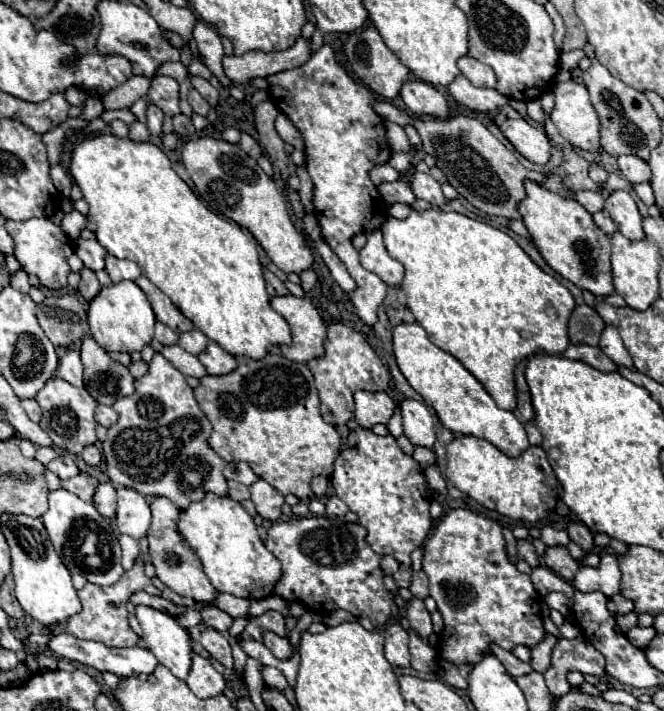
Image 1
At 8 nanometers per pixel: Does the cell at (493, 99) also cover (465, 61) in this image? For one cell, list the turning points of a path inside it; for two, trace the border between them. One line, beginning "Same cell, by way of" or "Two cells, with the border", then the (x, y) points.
Two cells, with the border (461, 73), (464, 76), (466, 76), (466, 78), (468, 78), (468, 80), (470, 80), (470, 82), (473, 85), (476, 85), (477, 87), (496, 89)

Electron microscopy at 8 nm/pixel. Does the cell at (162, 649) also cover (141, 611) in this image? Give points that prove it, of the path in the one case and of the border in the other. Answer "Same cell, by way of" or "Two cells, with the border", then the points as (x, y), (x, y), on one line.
Same cell, by way of (152, 630)

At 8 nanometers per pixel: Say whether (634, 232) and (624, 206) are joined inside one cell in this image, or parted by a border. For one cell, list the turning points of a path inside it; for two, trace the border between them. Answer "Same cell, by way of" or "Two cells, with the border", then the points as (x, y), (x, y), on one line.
Same cell, by way of (630, 218)

